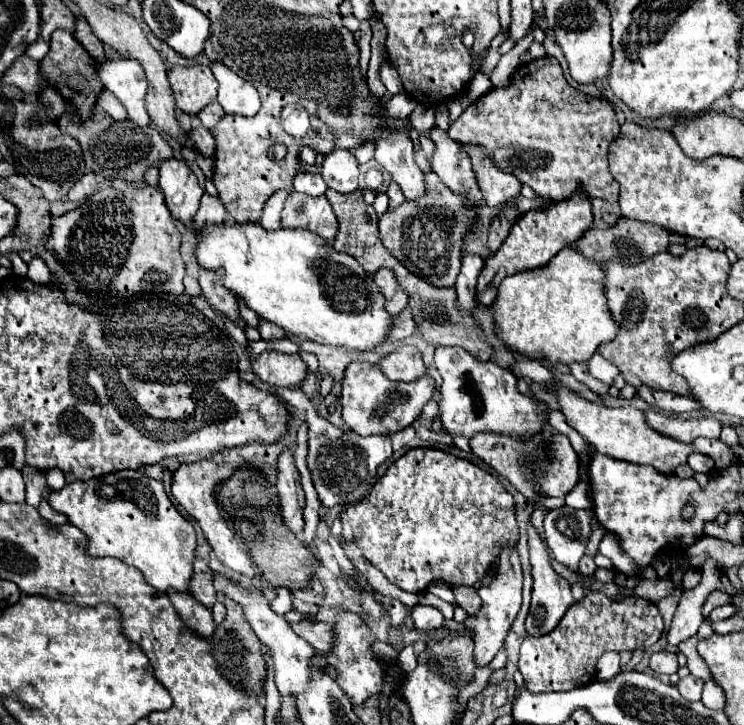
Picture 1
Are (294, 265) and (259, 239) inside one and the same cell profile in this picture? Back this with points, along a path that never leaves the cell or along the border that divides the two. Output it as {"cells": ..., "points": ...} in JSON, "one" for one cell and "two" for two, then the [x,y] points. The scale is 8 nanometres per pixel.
{"cells":"one","points":[[275,259]]}

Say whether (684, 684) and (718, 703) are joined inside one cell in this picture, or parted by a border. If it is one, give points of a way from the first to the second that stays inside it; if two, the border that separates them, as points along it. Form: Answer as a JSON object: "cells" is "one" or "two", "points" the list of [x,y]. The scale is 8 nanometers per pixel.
{"cells":"two","points":[[701,701],[701,695],[705,683]]}

